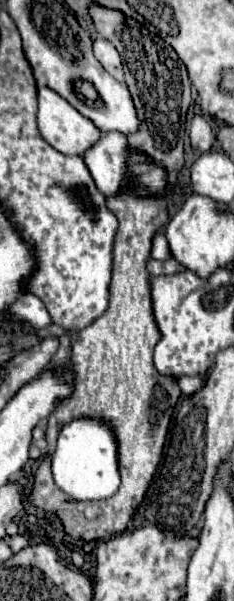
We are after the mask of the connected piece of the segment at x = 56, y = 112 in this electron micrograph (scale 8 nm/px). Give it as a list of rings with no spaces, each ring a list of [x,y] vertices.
[[[39,88],[39,114],[37,114],[37,124],[41,136],[61,154],[69,156],[83,156],[91,146],[95,146],[101,138],[101,130],[85,118],[81,112],[77,112],[65,98],[61,98],[57,92],[51,88]]]

